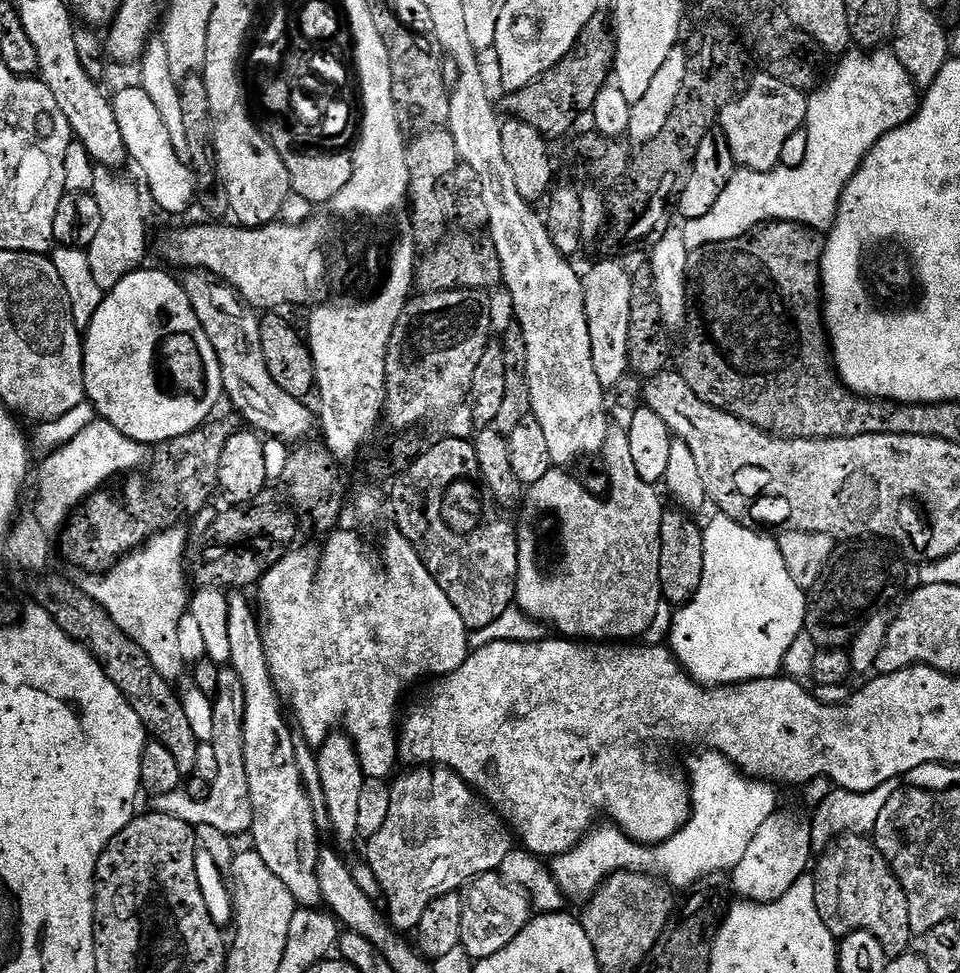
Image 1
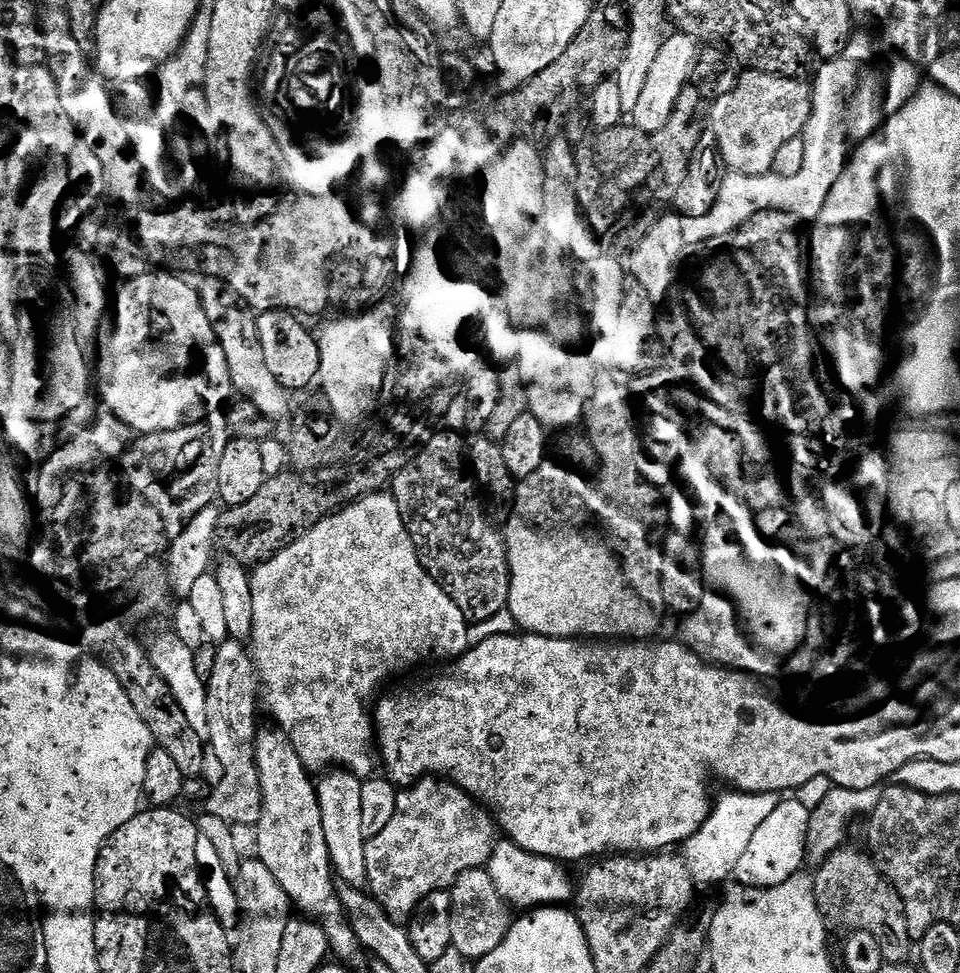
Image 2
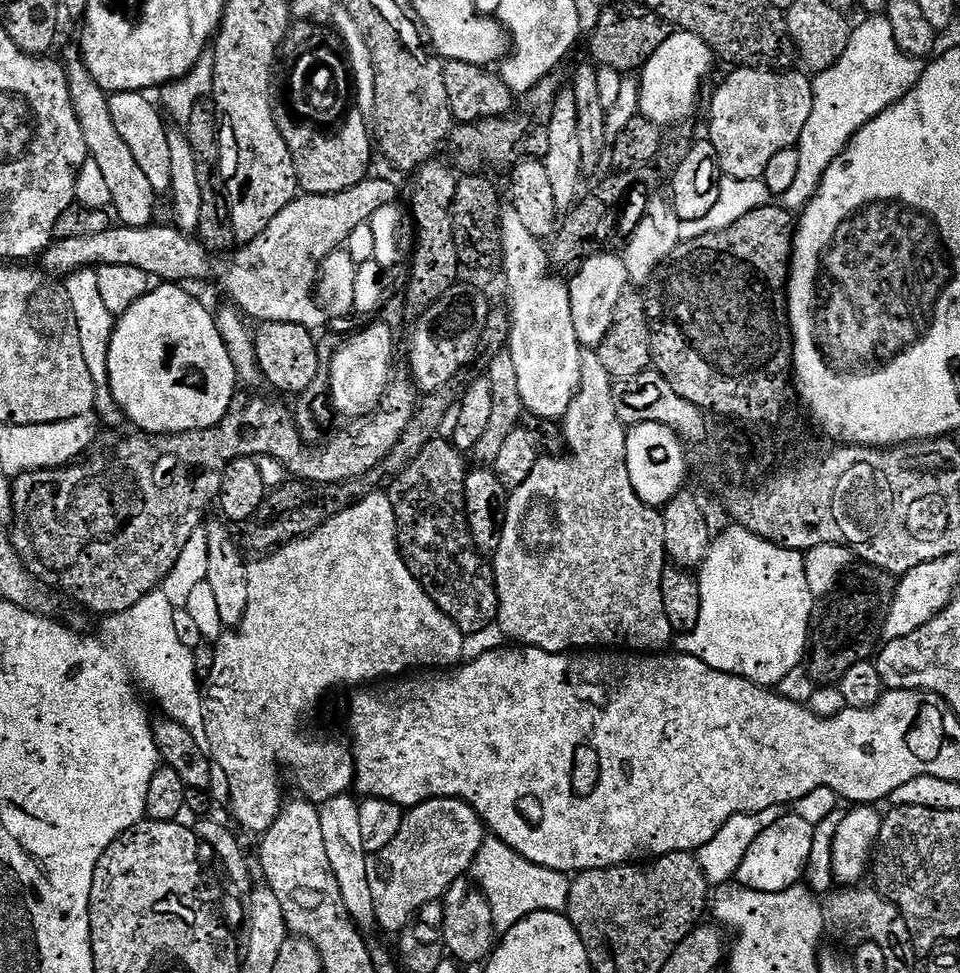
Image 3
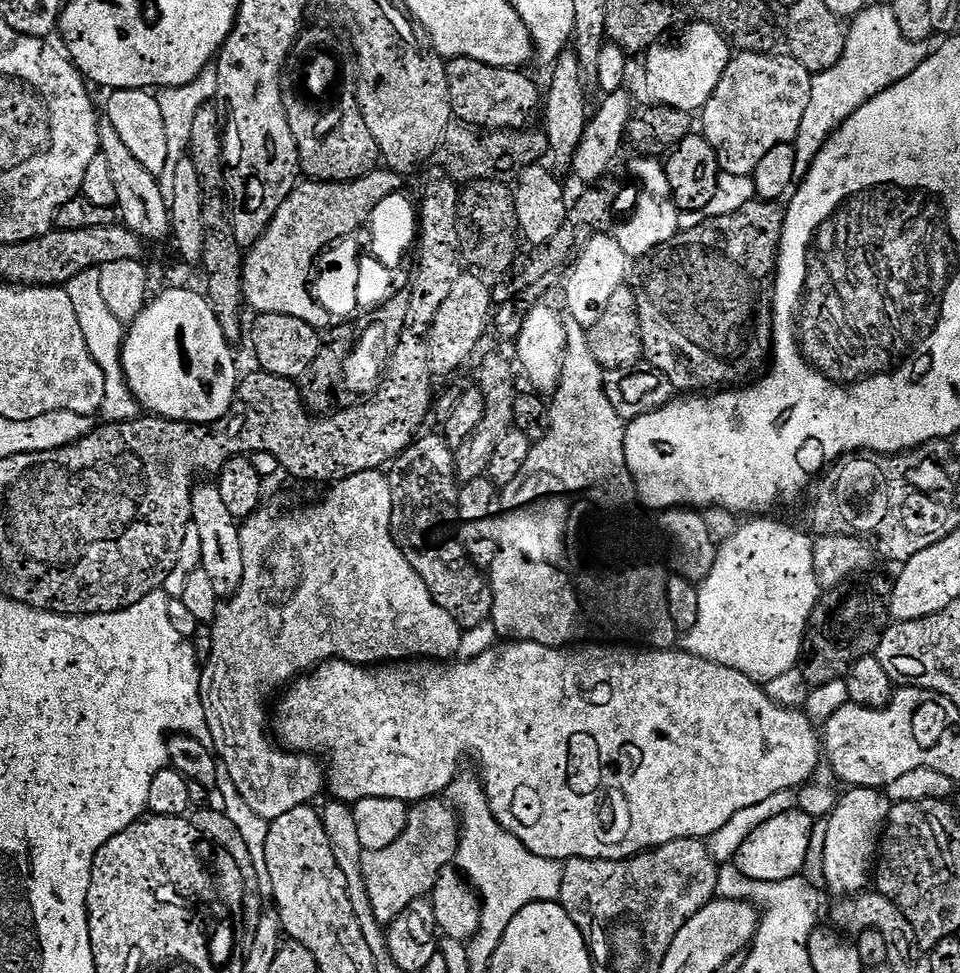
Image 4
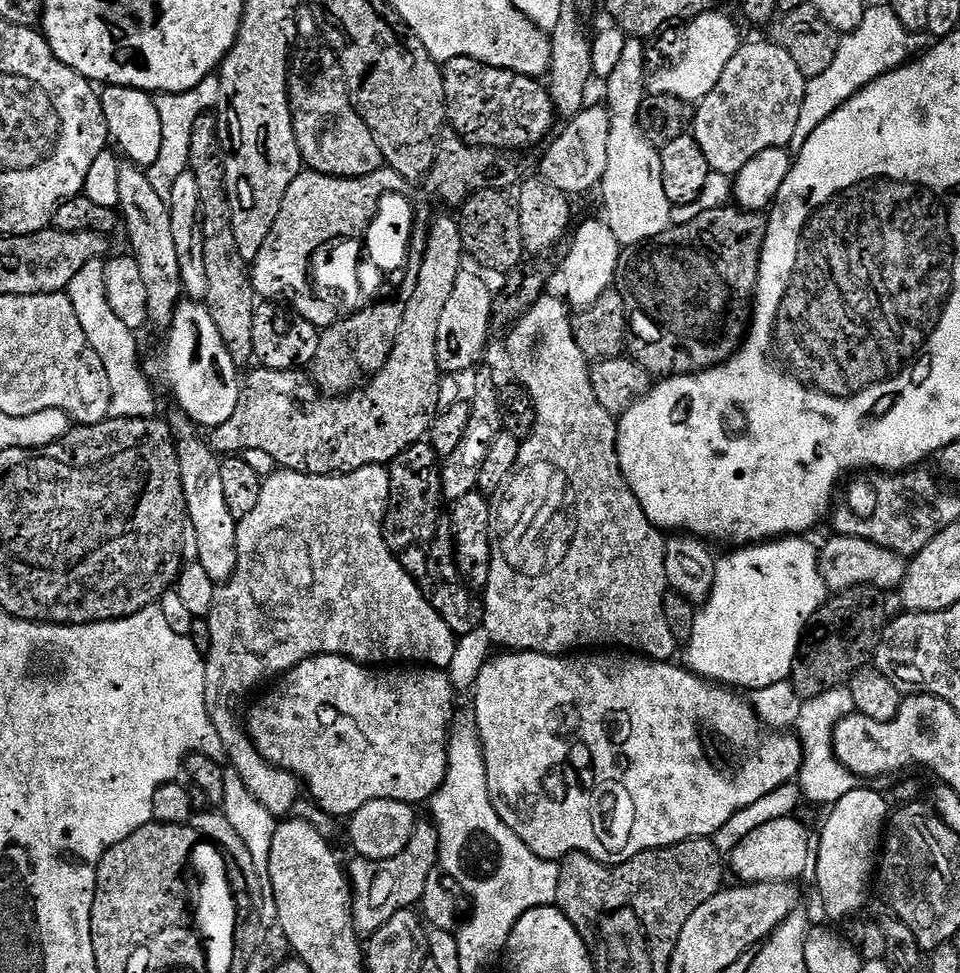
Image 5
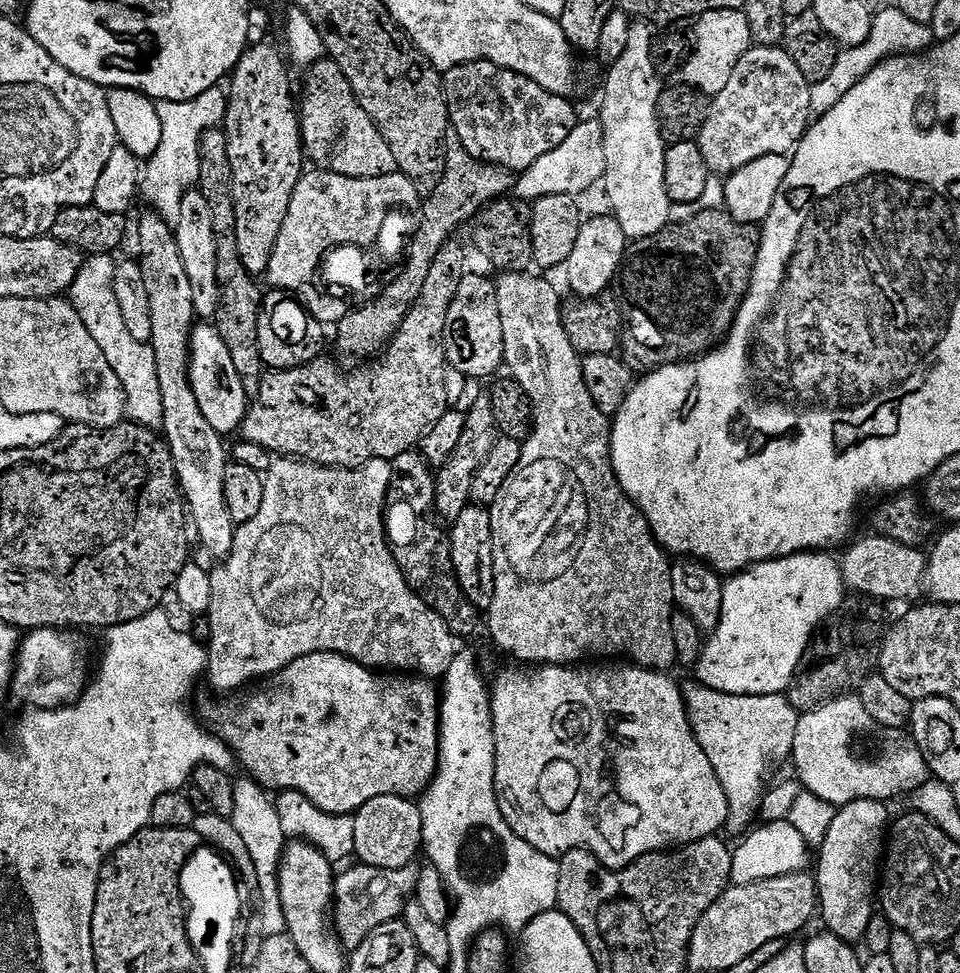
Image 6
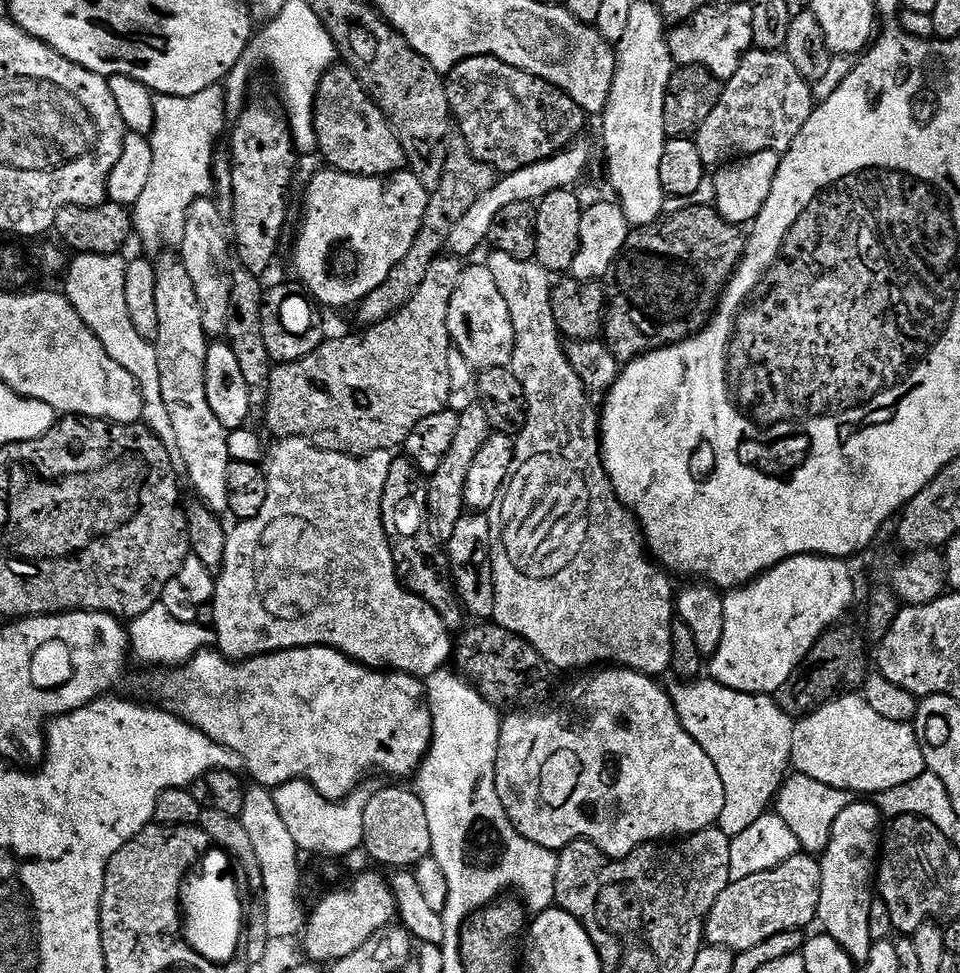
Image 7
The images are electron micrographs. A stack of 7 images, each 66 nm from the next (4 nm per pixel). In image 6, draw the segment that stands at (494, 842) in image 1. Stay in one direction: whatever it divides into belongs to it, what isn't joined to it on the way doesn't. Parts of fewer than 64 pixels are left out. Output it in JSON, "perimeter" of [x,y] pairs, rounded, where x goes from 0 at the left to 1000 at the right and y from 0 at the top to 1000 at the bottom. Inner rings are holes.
{"perimeter":[[[368,887],[368,892],[363,892],[358,897],[350,900],[348,914],[348,957],[354,964],[354,969],[359,975],[369,976],[394,952],[407,946],[418,945],[423,923],[428,922],[433,915],[433,908],[438,901],[432,891],[424,892],[391,892],[384,888]]]}

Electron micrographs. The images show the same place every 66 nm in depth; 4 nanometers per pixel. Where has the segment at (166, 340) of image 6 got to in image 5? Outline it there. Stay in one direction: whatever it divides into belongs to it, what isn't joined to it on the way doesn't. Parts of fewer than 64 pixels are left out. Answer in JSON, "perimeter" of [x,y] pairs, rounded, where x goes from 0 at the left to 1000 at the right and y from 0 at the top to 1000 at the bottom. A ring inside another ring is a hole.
{"perimeter":[[[133,166],[125,174],[125,214],[127,230],[133,233],[133,247],[138,250],[136,258],[144,269],[144,277],[148,277],[148,286],[152,289],[152,312],[154,327],[168,339],[179,336],[183,319],[193,303],[185,253],[181,253],[181,232],[179,231],[179,215],[176,207],[167,202],[164,190],[156,184],[153,176]],[[195,427],[178,429],[180,445],[185,453],[183,466],[188,472],[188,486],[192,511],[196,521],[198,547],[204,550],[204,563],[208,566],[206,578],[223,598],[236,598],[248,582],[246,560],[246,535],[235,520],[235,508],[231,505],[230,470],[216,451],[204,452],[205,437]]]}

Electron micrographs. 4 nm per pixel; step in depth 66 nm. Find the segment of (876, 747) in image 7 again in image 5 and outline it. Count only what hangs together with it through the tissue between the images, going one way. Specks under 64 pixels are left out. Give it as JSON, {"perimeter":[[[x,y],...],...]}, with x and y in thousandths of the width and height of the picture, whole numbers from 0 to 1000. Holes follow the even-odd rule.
{"perimeter":[[[882,706],[870,707],[848,718],[836,720],[828,749],[830,761],[836,767],[836,786],[833,788],[831,805],[841,825],[844,823],[866,828],[894,808],[894,800],[875,782],[870,768],[872,748],[876,740],[884,735],[886,723],[888,711]]]}

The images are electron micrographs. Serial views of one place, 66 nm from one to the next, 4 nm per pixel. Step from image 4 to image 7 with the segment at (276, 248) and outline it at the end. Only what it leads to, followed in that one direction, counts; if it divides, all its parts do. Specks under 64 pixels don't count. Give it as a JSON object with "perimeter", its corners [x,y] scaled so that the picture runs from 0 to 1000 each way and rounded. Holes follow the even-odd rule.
{"perimeter":[[[335,173],[335,176],[326,181],[317,197],[317,231],[308,247],[308,280],[313,283],[311,291],[332,313],[338,312],[344,317],[368,316],[382,306],[384,301],[401,291],[411,273],[427,259],[432,245],[441,237],[447,200],[440,187],[435,187],[435,183],[427,175],[409,177],[400,184],[367,181],[363,177]],[[354,251],[360,251],[373,262],[371,287],[360,288],[346,283],[342,277],[346,257]]]}

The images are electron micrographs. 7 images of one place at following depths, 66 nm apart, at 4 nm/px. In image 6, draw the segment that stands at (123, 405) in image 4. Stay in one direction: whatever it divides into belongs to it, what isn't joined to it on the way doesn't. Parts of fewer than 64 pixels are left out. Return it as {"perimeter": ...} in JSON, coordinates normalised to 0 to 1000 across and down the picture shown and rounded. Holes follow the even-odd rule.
{"perimeter":[[[114,260],[93,262],[72,296],[71,306],[85,327],[95,347],[105,357],[115,378],[128,395],[132,429],[139,435],[165,442],[171,437],[172,422],[168,397],[165,394],[164,369],[160,368],[158,356],[136,346],[135,339],[128,330],[127,319],[124,318],[122,302],[119,299],[121,272],[120,264]]]}

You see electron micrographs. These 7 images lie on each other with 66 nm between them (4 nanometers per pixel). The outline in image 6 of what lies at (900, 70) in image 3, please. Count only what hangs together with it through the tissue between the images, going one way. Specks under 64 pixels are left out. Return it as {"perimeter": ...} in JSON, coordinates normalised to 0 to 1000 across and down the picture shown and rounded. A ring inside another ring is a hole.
{"perimeter":[[[918,7],[908,18],[906,37],[894,47],[879,49],[871,59],[869,72],[865,72],[865,76],[860,76],[860,80],[856,80],[846,87],[844,113],[847,120],[853,121],[859,119],[865,113],[869,113],[869,109],[873,109],[873,105],[877,105],[877,101],[881,101],[881,97],[885,97],[885,92],[890,92],[890,88],[894,88],[894,84],[898,84],[898,80],[902,80],[902,76],[906,76],[906,72],[914,70],[920,62],[925,62],[928,58],[965,53],[972,44],[970,25],[952,23],[952,18],[948,18],[948,14],[944,14],[939,8]],[[932,21],[933,29],[929,26]]]}

